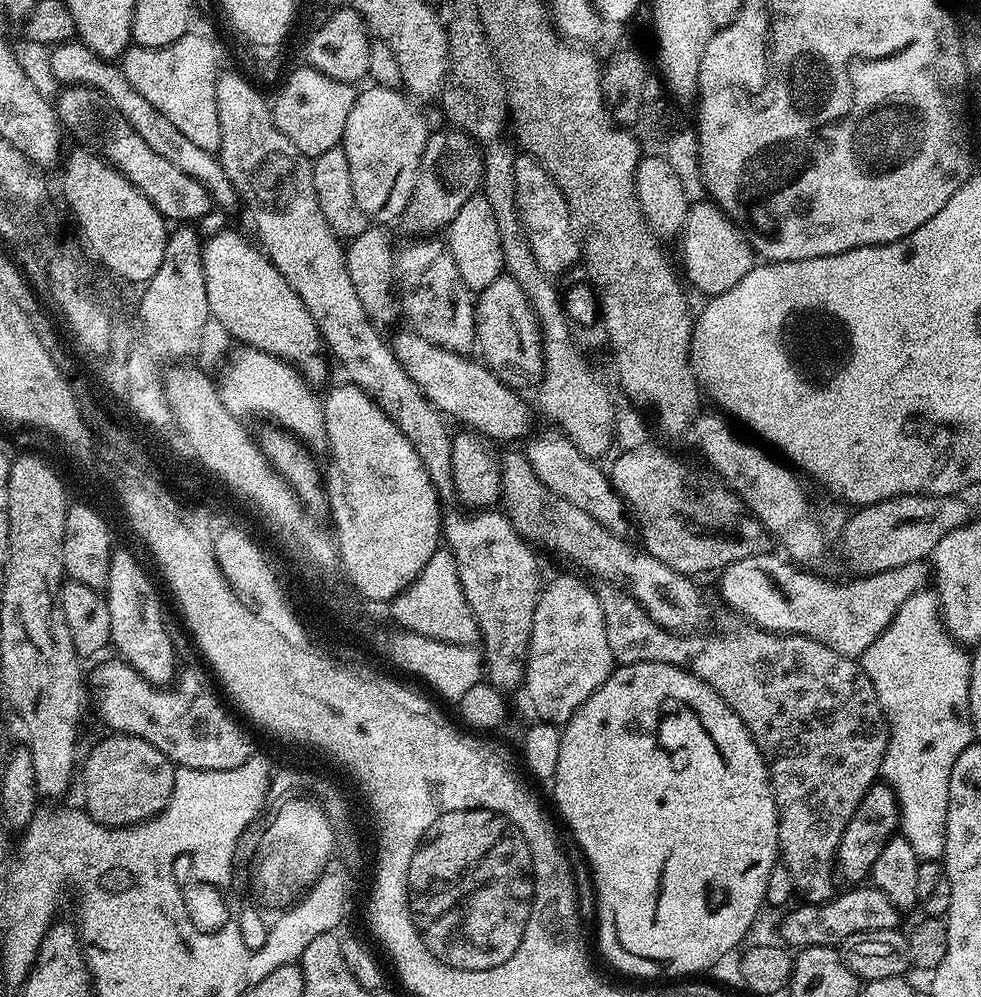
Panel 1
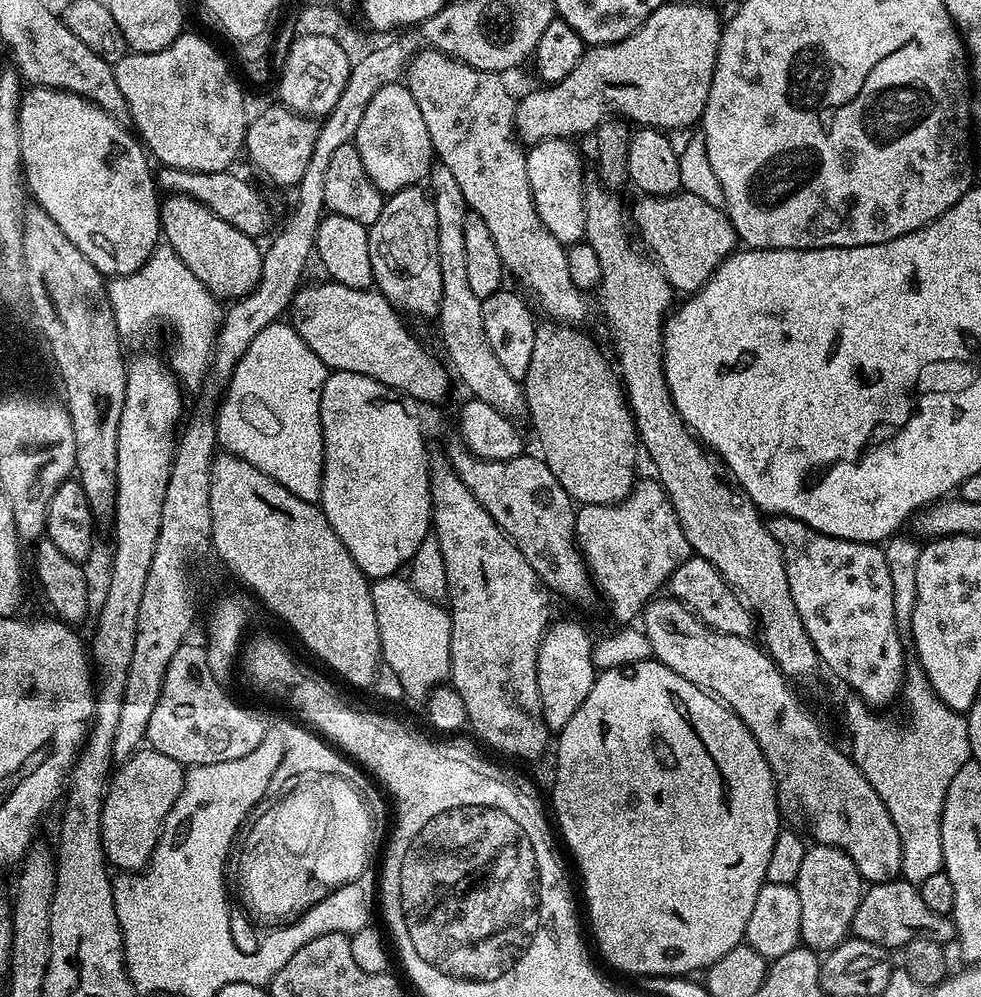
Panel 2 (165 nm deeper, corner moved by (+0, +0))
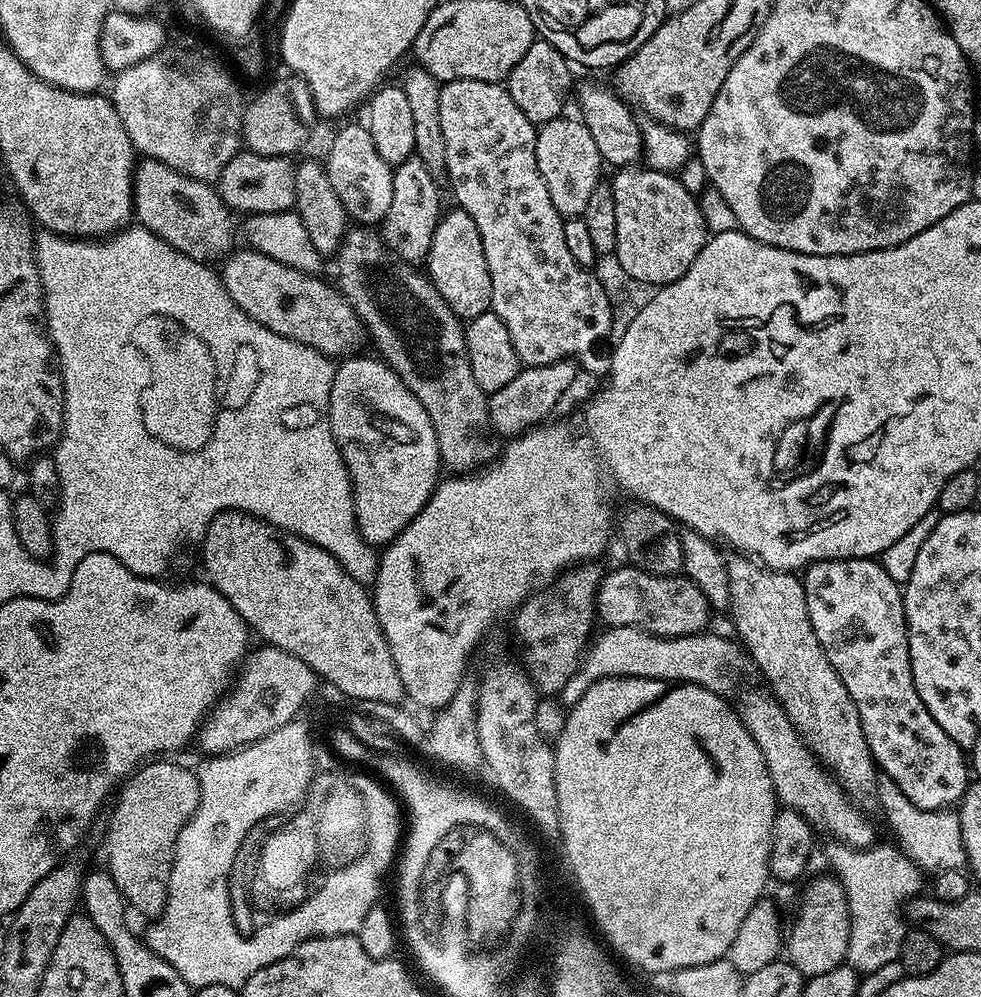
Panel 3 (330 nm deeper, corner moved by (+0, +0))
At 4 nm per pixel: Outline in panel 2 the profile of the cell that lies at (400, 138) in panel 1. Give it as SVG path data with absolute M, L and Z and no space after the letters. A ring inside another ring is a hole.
M403 83L382 86L382 90L370 98L362 122L358 122L354 143L370 182L374 182L379 192L391 194L419 185L432 171L434 153L430 130L426 130L418 102L414 102L410 90Z

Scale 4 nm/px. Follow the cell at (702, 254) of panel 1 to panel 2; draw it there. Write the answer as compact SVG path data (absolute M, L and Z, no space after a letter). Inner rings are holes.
M683 190L674 196L644 194L639 198L641 200L630 208L630 224L635 235L648 243L647 251L659 264L673 290L684 294L698 291L737 247L738 237L727 211L710 206L709 202Z

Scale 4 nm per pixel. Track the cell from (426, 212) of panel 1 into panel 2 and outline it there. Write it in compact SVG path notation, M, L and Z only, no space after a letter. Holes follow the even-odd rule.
M661 3L650 18L634 34L613 44L597 44L582 54L578 66L558 83L540 86L537 92L528 92L516 101L516 134L524 146L543 140L577 138L583 132L595 133L603 120L617 116L636 126L688 128L704 114L706 98L710 94L710 82L718 58L718 46L722 31L722 16L704 4Z

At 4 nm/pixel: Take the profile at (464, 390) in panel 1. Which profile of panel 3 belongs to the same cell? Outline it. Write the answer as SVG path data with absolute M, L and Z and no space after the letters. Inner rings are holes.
M251 250L233 251L223 261L224 269L218 275L226 286L226 294L254 322L282 334L299 344L310 346L329 358L348 358L361 351L360 343L365 343L366 333L358 314L340 295L335 287L327 286L317 275L282 266L261 252Z

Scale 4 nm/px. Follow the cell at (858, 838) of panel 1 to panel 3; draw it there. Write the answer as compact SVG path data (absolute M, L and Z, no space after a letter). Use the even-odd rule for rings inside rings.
M832 874L816 876L804 888L800 896L800 909L796 912L796 921L792 924L792 933L786 936L786 959L807 978L826 974L826 970L841 967L847 958L847 940L850 938L850 910L847 909L846 890Z

